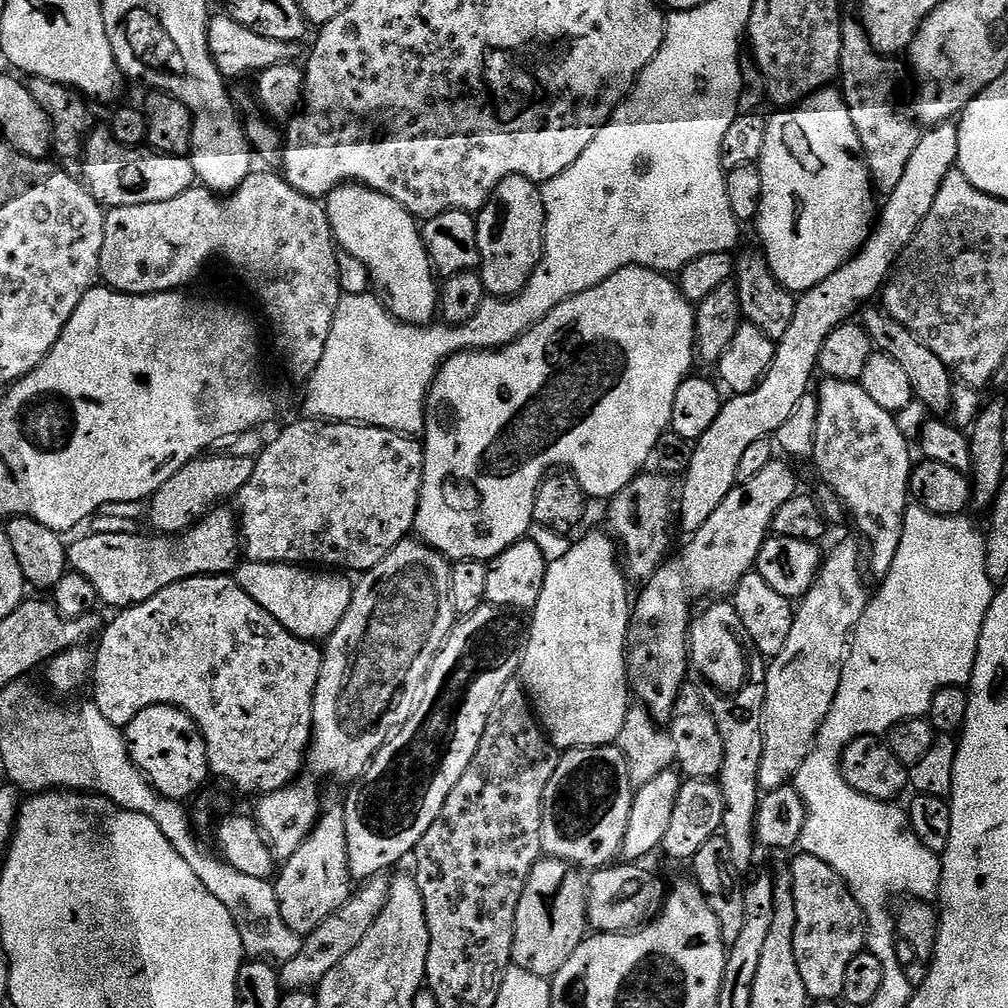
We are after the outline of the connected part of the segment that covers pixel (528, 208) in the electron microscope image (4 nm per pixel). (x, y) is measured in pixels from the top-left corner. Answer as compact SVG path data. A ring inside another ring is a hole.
M507 176L492 192L485 208L476 216L478 230L478 250L480 267L478 269L487 295L507 298L516 296L526 286L544 256L544 199L540 193L541 185L521 176Z

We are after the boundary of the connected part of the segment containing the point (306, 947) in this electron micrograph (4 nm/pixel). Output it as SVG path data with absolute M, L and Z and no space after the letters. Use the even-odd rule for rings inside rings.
M387 875L371 876L353 891L351 898L341 908L334 910L334 914L330 914L330 918L322 922L322 926L303 937L298 954L294 954L290 962L279 965L281 989L303 992L320 985L326 974L330 974L330 970L334 970L338 962L342 962L342 958L346 958L346 954L350 954L350 950L354 950L354 946L358 946L358 942L366 938L370 926L374 926L378 914L382 912L382 906L386 904L391 885L391 879Z

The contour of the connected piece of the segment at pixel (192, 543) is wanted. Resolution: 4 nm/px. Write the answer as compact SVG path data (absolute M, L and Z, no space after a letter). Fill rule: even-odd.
M217 506L212 511L198 521L198 523L192 525L187 532L179 533L175 538L169 538L164 534L153 535L153 540L148 536L135 536L132 532L96 532L93 536L84 536L81 540L76 540L73 544L67 545L68 550L68 567L73 572L82 574L82 578L87 578L94 585L94 590L98 594L100 604L106 606L109 604L112 610L119 610L122 608L133 608L136 604L146 602L150 598L154 598L154 594L158 594L158 590L166 590L166 586L170 586L174 582L182 582L186 578L191 576L199 576L201 574L228 574L233 571L241 563L242 560L242 533L240 531L240 525L238 523L238 516L235 511L232 512L228 509L228 506Z

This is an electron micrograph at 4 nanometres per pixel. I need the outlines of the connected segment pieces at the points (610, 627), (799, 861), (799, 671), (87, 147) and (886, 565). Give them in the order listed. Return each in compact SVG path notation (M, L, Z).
M601 530L601 532L592 532L589 536L584 536L572 549L569 550L565 556L560 556L557 560L553 559L548 565L546 570L546 578L544 579L544 585L542 586L542 594L538 598L535 608L531 609L530 616L532 616L532 624L530 620L530 627L526 632L526 643L524 646L524 658L520 661L520 670L518 673L518 679L521 684L523 684L525 690L527 690L528 695L532 701L533 709L536 713L536 719L540 722L540 727L544 729L548 734L548 739L551 740L552 744L558 750L567 750L569 748L602 748L605 746L612 746L617 743L620 731L622 730L622 724L626 721L626 716L628 709L630 707L630 701L628 701L628 696L630 700L630 685L628 682L628 657L626 655L628 651L628 626L630 623L630 596L628 600L628 588L630 589L630 582L626 577L626 573L622 567L621 557L618 555L617 543L613 540L613 537L609 535L607 531Z
M801 851L800 856L787 865L786 870L792 875L792 889L794 890L794 958L798 962L798 974L802 974L802 986L806 986L809 997L813 1001L834 1000L842 997L842 986L846 982L846 969L850 966L850 958L865 951L868 939L868 922L864 919L862 906L848 889L847 882L839 876L822 858L814 858L814 854Z
M844 540L829 556L827 553L823 557L814 586L802 597L796 608L794 626L790 626L786 646L782 646L780 653L771 657L767 665L764 725L762 726L764 753L760 767L760 787L764 792L773 792L783 784L792 784L795 781L802 762L806 762L808 755L815 749L816 735L826 714L830 714L830 706L834 706L844 662L850 651L850 637L856 623L867 610L870 599L870 588L868 592L867 586L864 585L862 548L859 543L857 544L852 540Z
M93 129L84 145L83 181L97 201L107 209L166 202L195 187L196 171L189 157L166 155L153 149L130 148L117 142L111 129Z
M825 379L823 383L820 392L818 391L820 405L816 435L810 441L812 460L820 471L819 479L832 487L838 498L842 498L851 523L856 523L857 530L864 535L867 567L870 572L872 567L876 578L882 578L890 574L890 566L894 566L898 546L904 541L904 516L910 507L910 485L914 467L912 452L908 449L910 440L900 429L899 419L893 413L882 410L882 406L876 405L858 382Z

